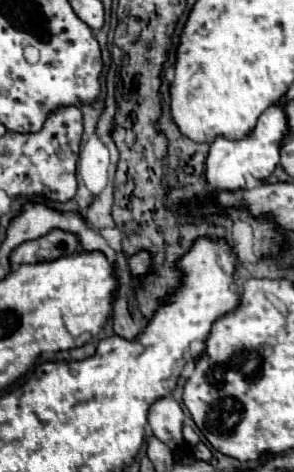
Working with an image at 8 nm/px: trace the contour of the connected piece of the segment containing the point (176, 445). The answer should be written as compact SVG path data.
M171 396L157 400L149 408L149 426L155 438L169 446L173 454L189 456L193 452L191 446L183 440L183 410Z

